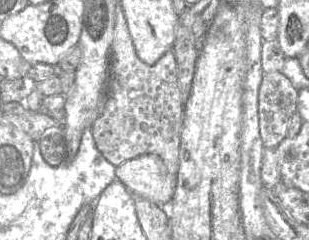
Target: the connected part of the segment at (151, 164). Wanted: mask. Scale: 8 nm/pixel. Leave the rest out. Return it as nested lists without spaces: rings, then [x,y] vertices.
[[[143,154],[118,165],[115,177],[133,194],[166,207],[171,202],[176,177],[169,174],[162,160],[154,154]]]

